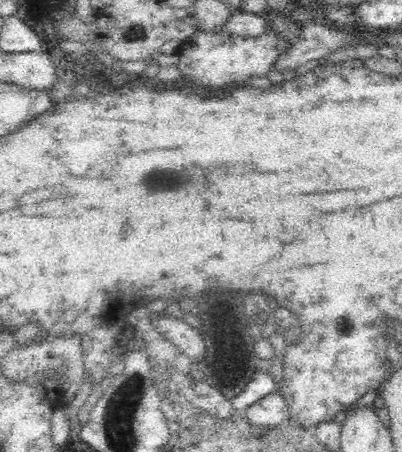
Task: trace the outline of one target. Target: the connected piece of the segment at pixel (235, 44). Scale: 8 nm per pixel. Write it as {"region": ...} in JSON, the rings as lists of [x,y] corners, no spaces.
{"region":[[[272,22],[267,25],[264,33],[258,37],[239,37],[228,33],[196,31],[192,36],[182,41],[177,66],[180,68],[180,77],[190,81],[196,87],[204,87],[210,91],[224,91],[230,85],[244,85],[250,77],[266,76],[276,59],[293,45],[282,34],[272,28]]]}

